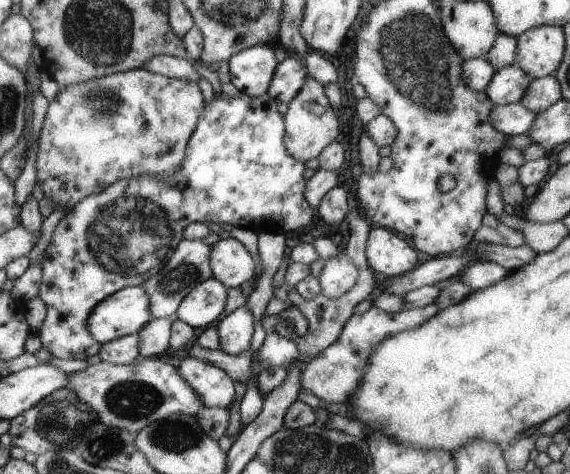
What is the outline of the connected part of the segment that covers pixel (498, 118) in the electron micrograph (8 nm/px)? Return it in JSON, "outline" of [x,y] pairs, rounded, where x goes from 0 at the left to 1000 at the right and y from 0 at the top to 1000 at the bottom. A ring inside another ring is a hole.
{"outline":[[[911,215],[868,222],[858,249],[861,262],[881,283],[905,287],[909,283],[925,283],[925,274],[935,266],[935,253],[942,249],[944,238],[921,228]]]}

